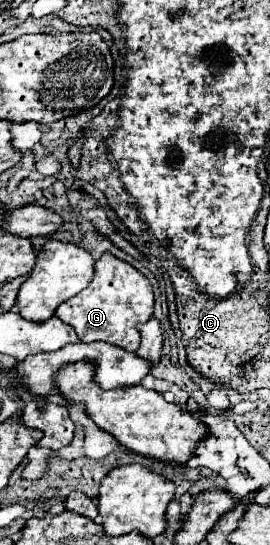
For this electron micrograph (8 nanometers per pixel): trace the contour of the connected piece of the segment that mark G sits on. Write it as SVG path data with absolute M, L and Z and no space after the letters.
M104 253L96 261L94 279L72 299L56 309L56 317L74 327L82 341L106 341L126 351L136 351L140 345L138 323L148 321L154 313L154 293L150 281L130 263Z

